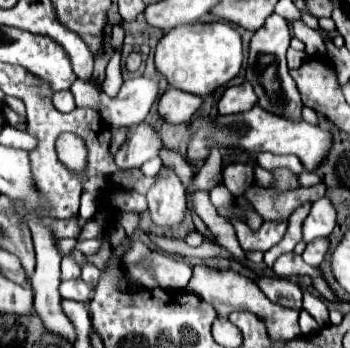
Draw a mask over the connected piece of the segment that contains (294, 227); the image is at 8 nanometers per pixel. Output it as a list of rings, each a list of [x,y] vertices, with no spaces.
[[[303,205],[303,207],[299,207],[291,217],[289,217],[289,221],[287,221],[287,233],[285,233],[285,237],[275,245],[275,247],[271,247],[269,251],[265,251],[265,263],[271,267],[273,263],[275,263],[275,259],[281,255],[281,253],[289,253],[289,251],[293,251],[293,247],[303,239],[303,221],[305,221],[305,217],[307,217],[307,213],[309,213],[309,207],[311,205]]]

